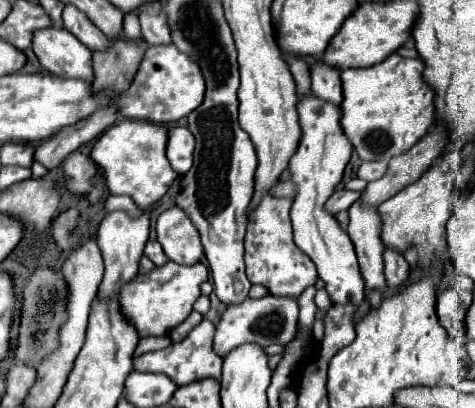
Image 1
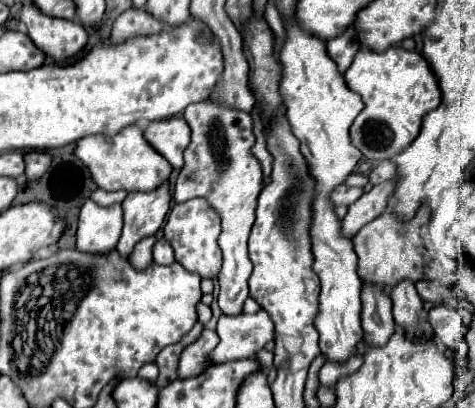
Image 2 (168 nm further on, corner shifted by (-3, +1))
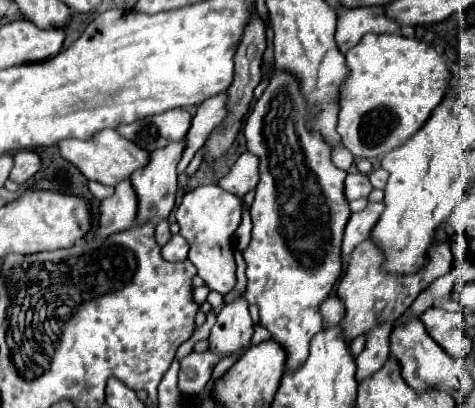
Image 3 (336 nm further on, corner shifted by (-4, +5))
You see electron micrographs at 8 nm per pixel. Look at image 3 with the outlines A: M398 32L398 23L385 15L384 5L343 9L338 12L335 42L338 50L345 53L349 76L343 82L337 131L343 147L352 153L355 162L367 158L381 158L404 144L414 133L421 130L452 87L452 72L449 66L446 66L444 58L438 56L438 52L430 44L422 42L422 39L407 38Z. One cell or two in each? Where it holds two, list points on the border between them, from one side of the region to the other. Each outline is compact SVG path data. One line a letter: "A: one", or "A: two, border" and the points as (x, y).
A: two, border (397, 33), (368, 32), (345, 53)

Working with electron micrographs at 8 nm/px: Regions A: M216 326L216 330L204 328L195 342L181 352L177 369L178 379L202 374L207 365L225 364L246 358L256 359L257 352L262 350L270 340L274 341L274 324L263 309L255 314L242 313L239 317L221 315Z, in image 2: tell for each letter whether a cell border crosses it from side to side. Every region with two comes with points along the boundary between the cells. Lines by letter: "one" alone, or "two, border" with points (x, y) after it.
A: two, border (216, 330), (219, 339), (205, 357), (207, 364)

